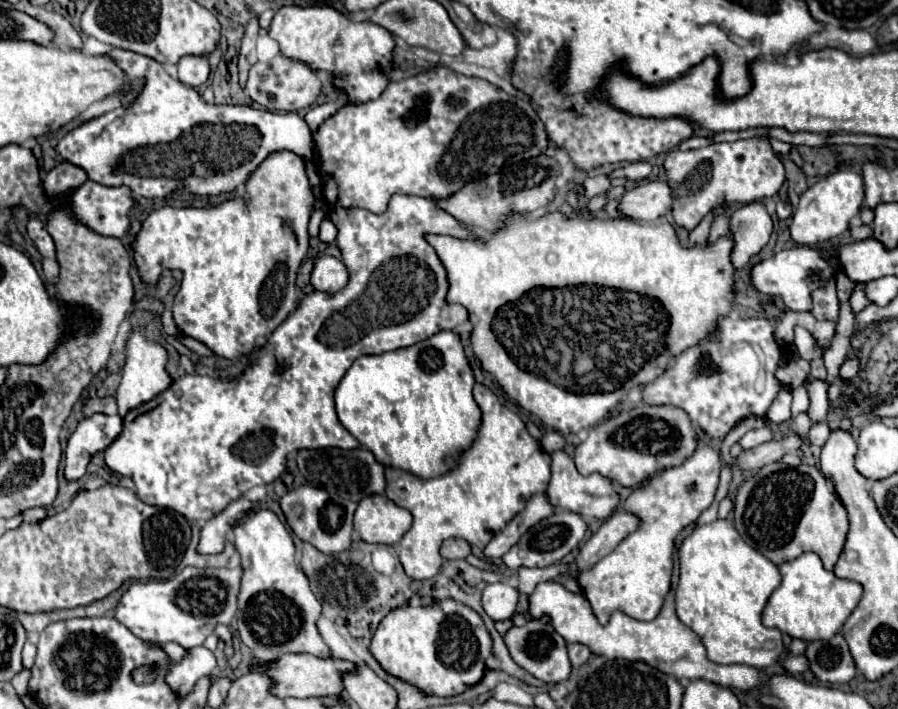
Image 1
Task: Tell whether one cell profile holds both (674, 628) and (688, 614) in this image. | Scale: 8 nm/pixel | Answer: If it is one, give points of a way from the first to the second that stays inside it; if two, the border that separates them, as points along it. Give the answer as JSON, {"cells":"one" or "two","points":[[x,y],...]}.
{"cells":"two","points":[[679,561],[679,584],[677,584],[677,590],[675,590],[677,616],[685,626],[691,628],[700,638],[705,647],[707,658],[716,664]]}

